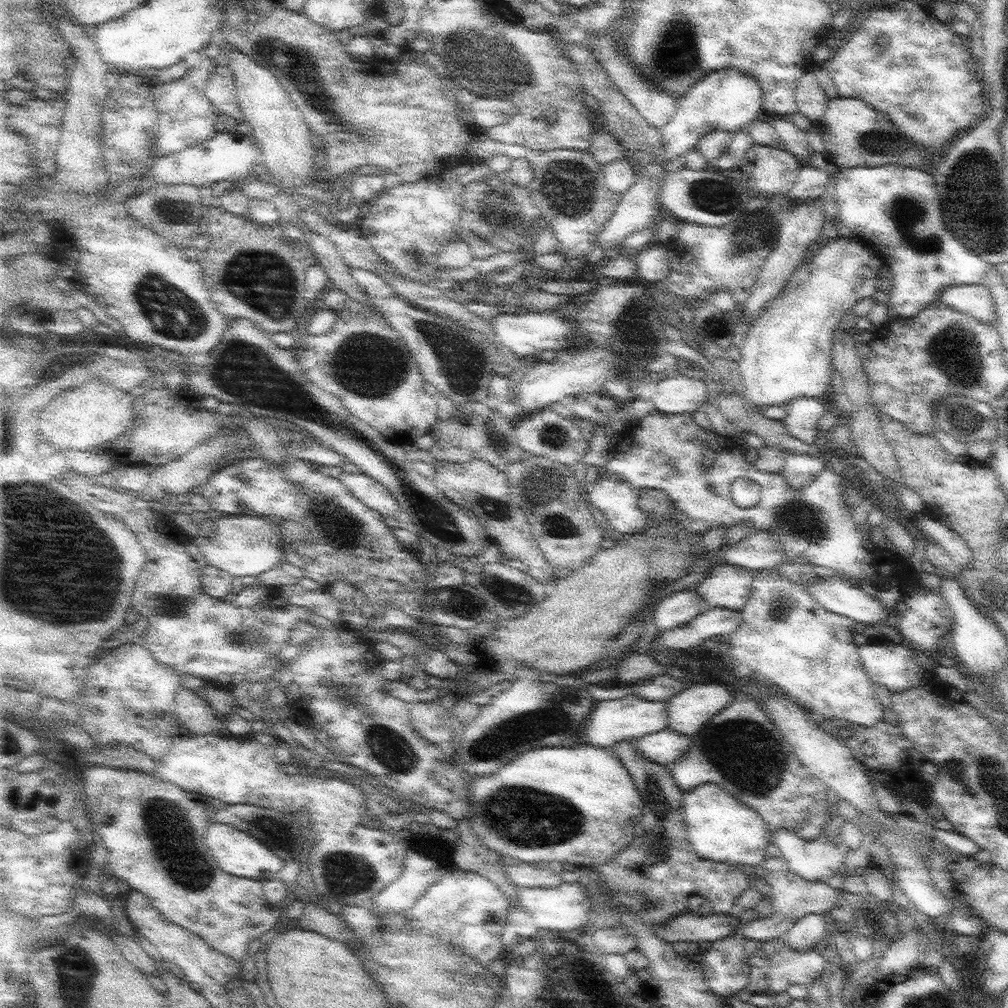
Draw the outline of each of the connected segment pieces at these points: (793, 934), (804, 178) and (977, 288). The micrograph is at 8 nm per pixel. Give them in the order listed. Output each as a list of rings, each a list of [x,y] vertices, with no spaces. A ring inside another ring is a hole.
[[[808,914],[788,930],[786,945],[794,951],[814,949],[827,935],[826,926],[824,914]]]
[[[808,165],[801,167],[797,181],[785,196],[790,203],[804,202],[820,198],[825,194],[830,173]]]
[[[986,283],[951,286],[940,293],[939,299],[982,322],[995,323],[997,320],[993,296]]]

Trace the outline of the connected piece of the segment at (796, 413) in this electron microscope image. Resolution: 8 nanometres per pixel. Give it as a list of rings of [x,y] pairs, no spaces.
[[[803,396],[789,402],[786,418],[783,424],[788,433],[799,442],[806,442],[815,449],[816,436],[818,436],[818,423],[824,417],[828,408],[824,398]]]

